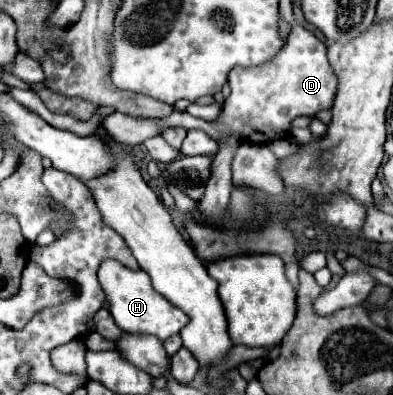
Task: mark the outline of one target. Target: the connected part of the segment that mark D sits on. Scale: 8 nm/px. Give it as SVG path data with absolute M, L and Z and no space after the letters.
M298 24L292 28L286 46L276 54L276 58L252 70L234 68L230 72L230 78L232 94L222 104L220 116L212 122L178 110L174 110L168 118L160 118L160 122L148 122L148 118L132 118L128 114L116 112L106 120L106 130L116 142L126 146L134 146L156 134L162 134L166 126L204 130L216 142L228 142L236 136L240 142L266 144L286 138L286 134L290 132L290 124L296 116L316 116L320 110L330 110L338 86L336 74L326 58L326 44Z

